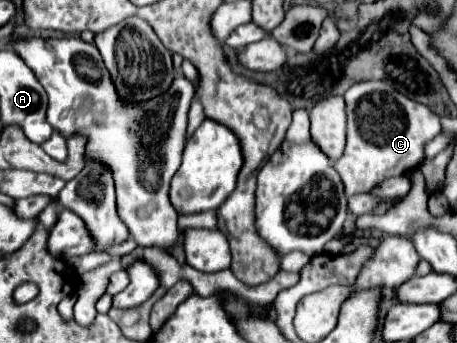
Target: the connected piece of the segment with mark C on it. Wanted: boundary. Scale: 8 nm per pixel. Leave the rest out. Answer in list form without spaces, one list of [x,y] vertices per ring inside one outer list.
[[[367,80],[367,82],[353,84],[345,92],[345,104],[347,104],[347,148],[345,154],[335,162],[335,170],[339,172],[345,184],[347,196],[369,192],[371,186],[377,186],[387,178],[409,174],[413,168],[417,168],[423,162],[425,142],[429,142],[441,132],[441,120],[435,112],[431,112],[427,106],[419,102],[409,100],[405,94],[399,94],[385,80]]]

